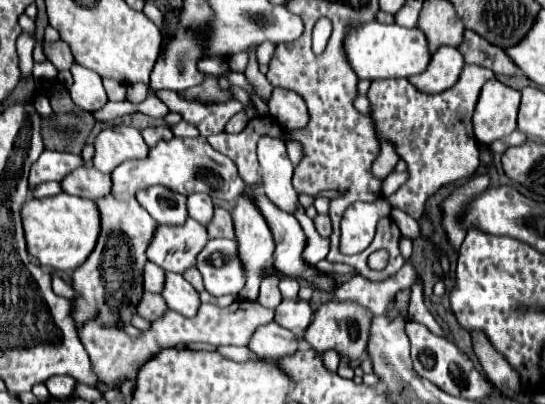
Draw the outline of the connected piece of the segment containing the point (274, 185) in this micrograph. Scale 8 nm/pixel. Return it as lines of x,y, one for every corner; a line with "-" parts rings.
260,137
258,141
258,161
264,181
264,193
280,209
294,213
298,203
298,193
292,187
294,167
286,153
286,141
280,137

